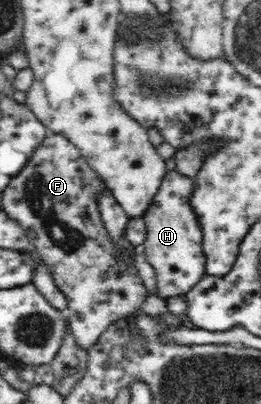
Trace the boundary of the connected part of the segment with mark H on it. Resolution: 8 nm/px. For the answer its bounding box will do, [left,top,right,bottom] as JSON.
[143,170,206,299]

